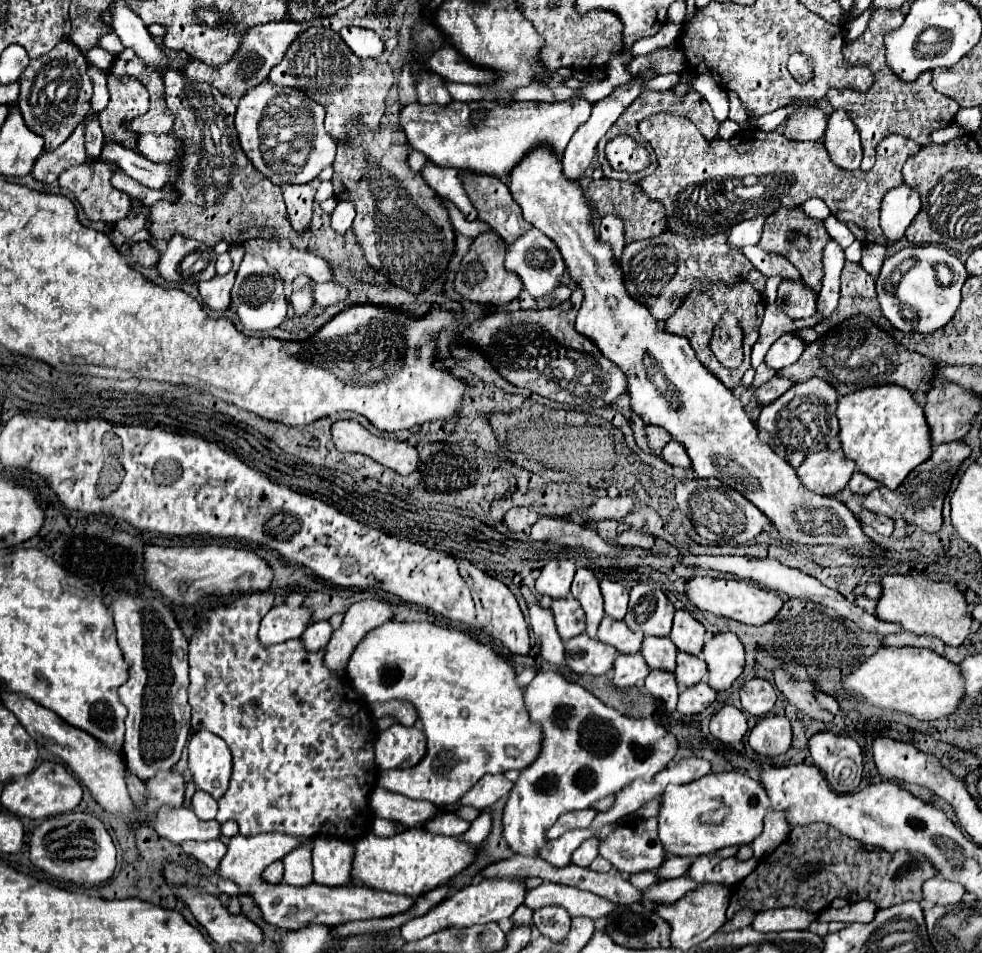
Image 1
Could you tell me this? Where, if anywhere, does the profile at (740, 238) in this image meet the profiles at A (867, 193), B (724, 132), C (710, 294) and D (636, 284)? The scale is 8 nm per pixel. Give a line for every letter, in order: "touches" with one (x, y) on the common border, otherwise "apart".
A: touches (746, 219)
B: apart
C: apart
D: touches (729, 244)

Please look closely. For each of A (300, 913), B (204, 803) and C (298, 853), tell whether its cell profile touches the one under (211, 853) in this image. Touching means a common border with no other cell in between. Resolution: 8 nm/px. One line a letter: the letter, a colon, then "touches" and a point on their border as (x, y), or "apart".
A: touches (222, 859)
B: apart
C: apart

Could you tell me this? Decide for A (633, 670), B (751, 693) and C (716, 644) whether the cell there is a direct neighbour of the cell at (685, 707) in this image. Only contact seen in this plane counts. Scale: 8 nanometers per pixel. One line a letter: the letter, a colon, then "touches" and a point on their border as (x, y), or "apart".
A: apart
B: apart
C: touches (710, 687)

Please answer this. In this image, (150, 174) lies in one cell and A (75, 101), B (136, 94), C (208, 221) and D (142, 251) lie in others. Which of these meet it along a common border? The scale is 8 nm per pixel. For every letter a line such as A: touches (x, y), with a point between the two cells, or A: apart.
A: apart
B: touches (119, 143)
C: touches (173, 174)
D: apart

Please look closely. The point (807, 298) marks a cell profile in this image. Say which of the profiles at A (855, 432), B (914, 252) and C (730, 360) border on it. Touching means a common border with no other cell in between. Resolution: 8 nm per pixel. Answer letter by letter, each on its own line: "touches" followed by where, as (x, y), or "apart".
A: apart
B: apart
C: apart

